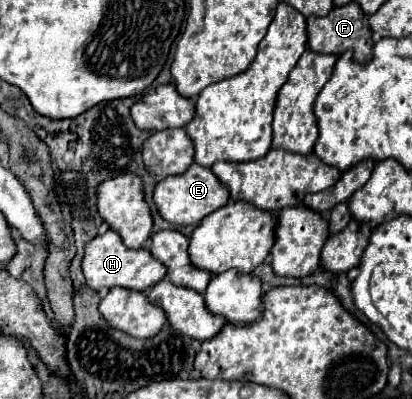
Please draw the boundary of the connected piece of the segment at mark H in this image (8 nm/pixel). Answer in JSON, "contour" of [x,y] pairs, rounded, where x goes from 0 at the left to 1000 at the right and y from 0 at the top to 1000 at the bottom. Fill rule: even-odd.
{"contour":[[[260,576],[250,591],[226,596],[206,617],[201,687],[211,697],[216,722],[226,727],[250,727],[250,722],[274,722],[274,717],[294,717],[313,727],[362,727],[400,697],[405,677],[386,652],[367,647],[362,627],[352,622],[318,627],[299,612],[299,602],[289,602],[289,586],[279,576]]]}

